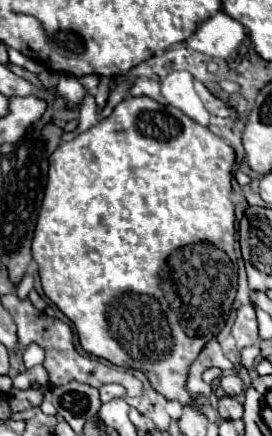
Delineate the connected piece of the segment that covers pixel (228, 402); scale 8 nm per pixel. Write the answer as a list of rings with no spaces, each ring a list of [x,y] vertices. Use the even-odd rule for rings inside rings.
[[[224,395],[220,401],[218,401],[218,413],[220,417],[224,419],[240,419],[242,417],[242,405],[236,401],[236,397],[230,397],[230,395]]]

